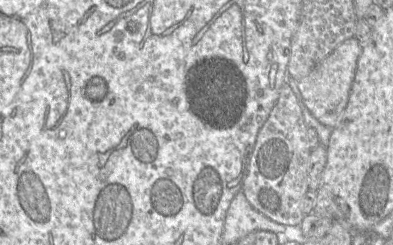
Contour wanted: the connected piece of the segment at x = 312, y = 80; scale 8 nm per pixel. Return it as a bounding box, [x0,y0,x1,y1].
[298,37,362,127]

